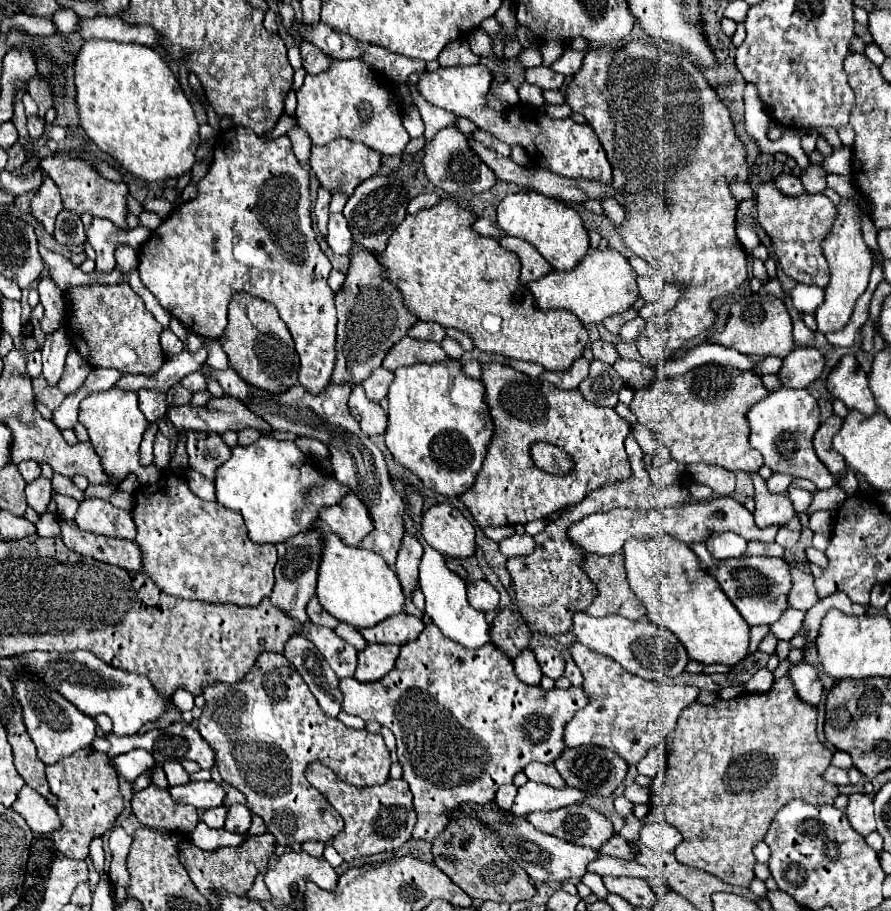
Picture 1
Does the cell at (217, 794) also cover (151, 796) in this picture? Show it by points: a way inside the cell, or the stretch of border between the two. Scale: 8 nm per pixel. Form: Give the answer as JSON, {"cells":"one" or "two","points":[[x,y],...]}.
{"cells":"two","points":[[169,788],[173,800],[179,802],[179,804],[194,806],[198,810]]}

